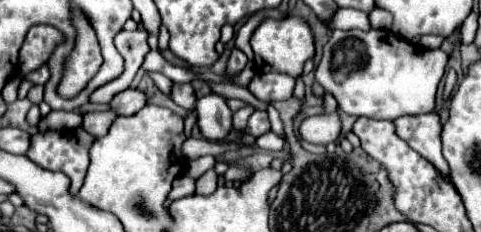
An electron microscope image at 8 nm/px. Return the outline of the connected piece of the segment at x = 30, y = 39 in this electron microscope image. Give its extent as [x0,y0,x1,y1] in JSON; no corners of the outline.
[20,25,62,73]

